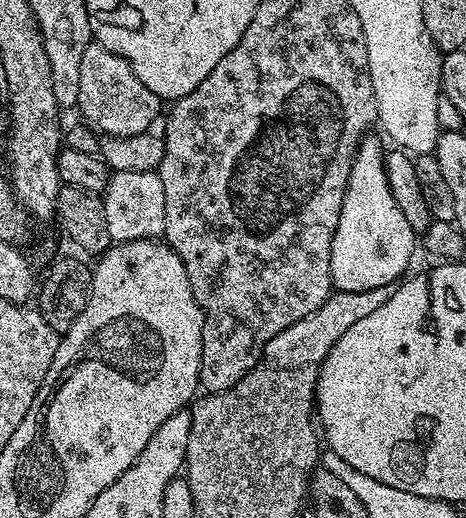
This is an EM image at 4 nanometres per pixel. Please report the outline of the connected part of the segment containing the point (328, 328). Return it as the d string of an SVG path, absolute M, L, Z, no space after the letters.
M388 284L363 292L334 291L329 300L323 302L323 306L319 306L319 310L315 310L315 314L287 326L287 330L275 334L275 338L271 338L271 342L267 342L263 353L264 363L283 370L317 368L327 358L331 346L335 346L335 342L339 342L339 338L343 338L343 334L347 334L347 330L351 330L351 326L355 326L355 322L360 322L362 318L367 318L367 314L379 310L379 306L383 306L383 302L387 302L387 298L391 298L393 290L394 285Z

